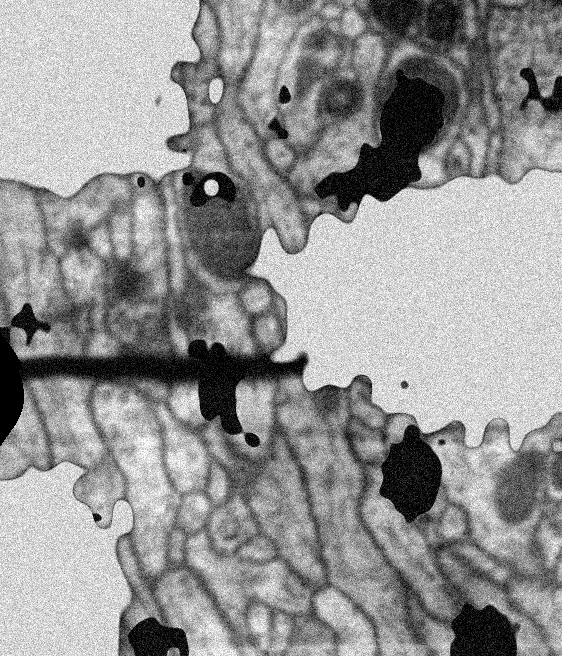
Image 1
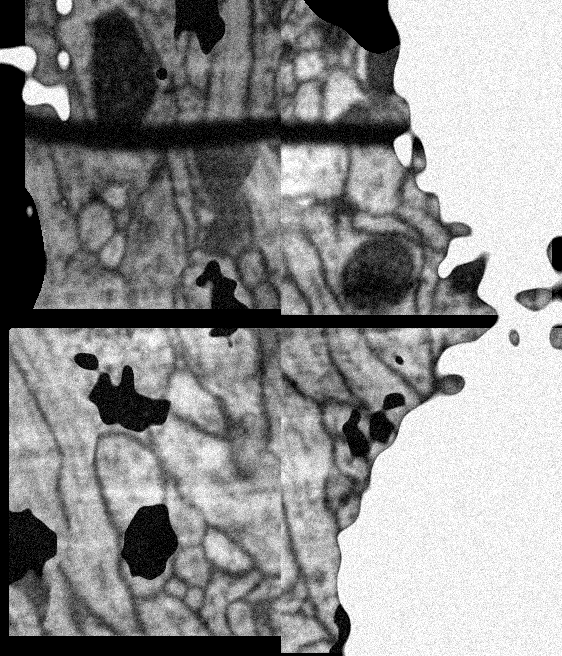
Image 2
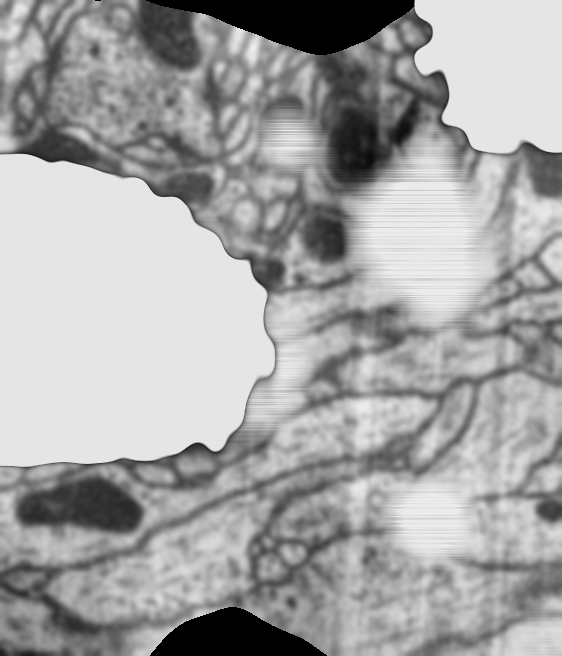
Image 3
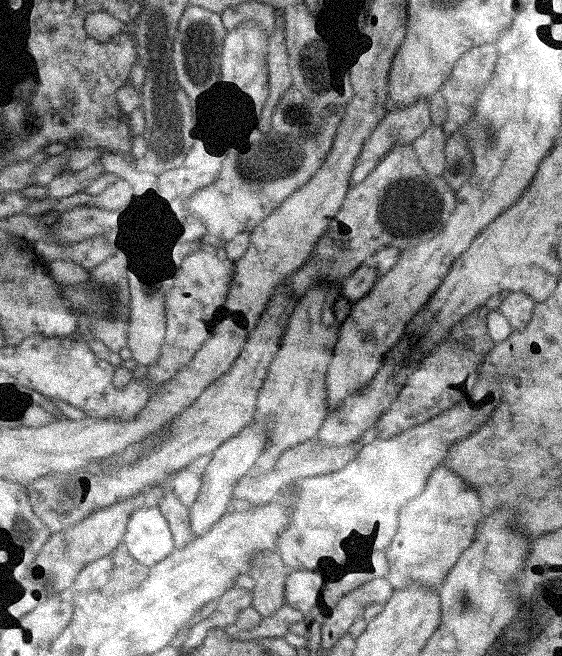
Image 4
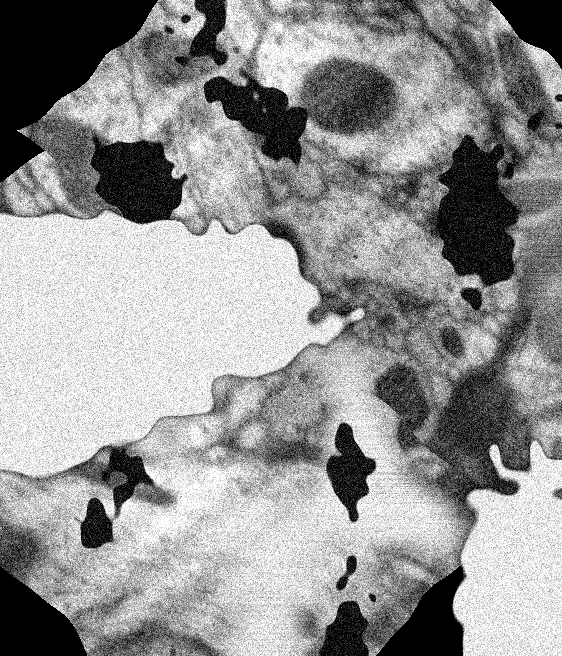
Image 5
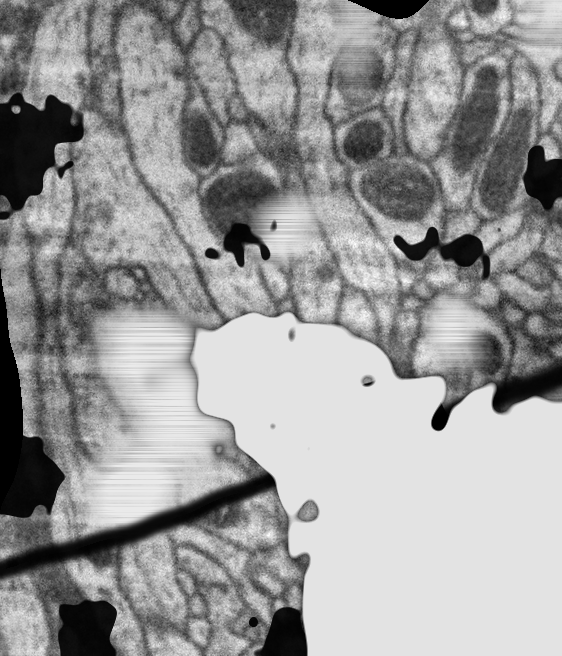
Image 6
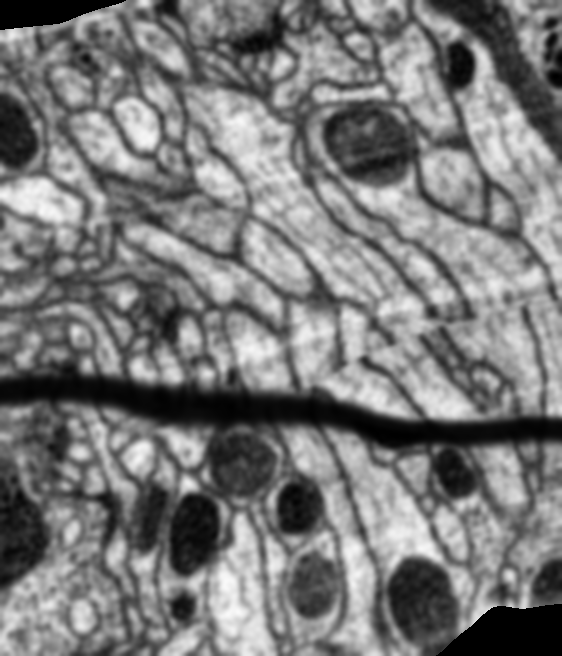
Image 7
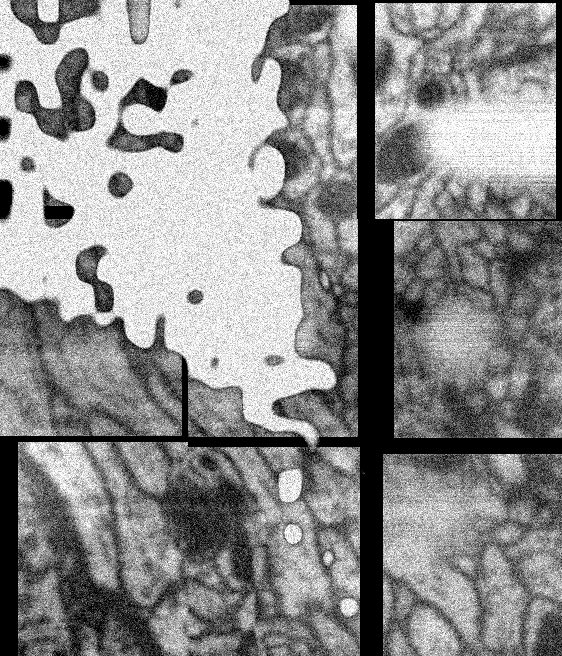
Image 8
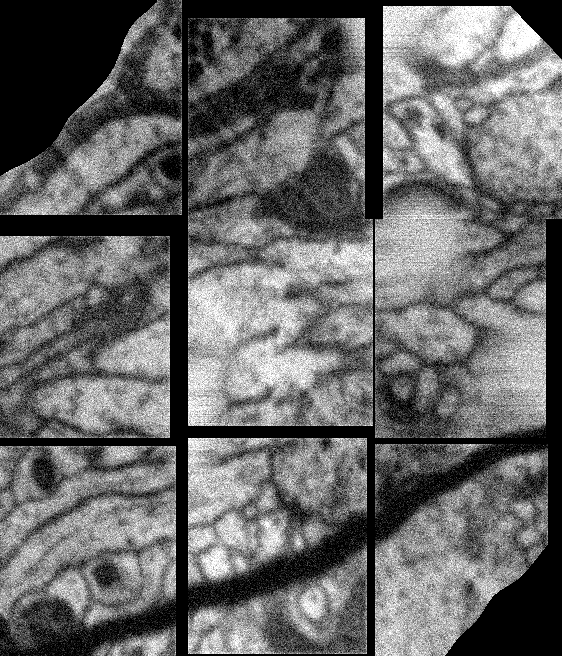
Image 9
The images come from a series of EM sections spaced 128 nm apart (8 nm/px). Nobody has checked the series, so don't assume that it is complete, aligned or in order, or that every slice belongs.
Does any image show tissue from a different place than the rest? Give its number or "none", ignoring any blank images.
5

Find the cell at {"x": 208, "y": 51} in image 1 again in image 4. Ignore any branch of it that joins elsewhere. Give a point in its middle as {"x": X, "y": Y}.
{"x": 406, "y": 126}

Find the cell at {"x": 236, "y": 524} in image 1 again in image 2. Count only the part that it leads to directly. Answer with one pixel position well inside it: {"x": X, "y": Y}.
{"x": 222, "y": 590}

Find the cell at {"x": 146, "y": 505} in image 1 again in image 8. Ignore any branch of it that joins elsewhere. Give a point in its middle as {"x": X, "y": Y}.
{"x": 147, "y": 463}

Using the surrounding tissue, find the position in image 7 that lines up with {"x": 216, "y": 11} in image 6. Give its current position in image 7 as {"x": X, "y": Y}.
{"x": 466, "y": 583}

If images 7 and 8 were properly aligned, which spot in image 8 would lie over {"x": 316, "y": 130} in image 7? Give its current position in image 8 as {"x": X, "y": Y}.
{"x": 232, "y": 544}

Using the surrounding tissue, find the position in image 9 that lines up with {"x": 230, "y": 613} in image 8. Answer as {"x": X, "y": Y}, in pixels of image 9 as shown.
{"x": 440, "y": 157}

